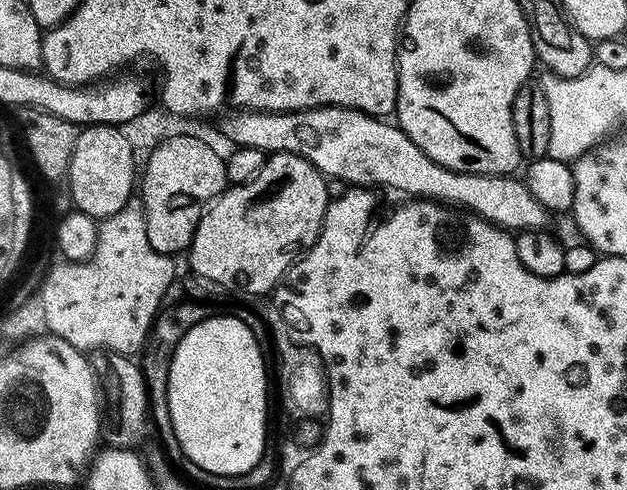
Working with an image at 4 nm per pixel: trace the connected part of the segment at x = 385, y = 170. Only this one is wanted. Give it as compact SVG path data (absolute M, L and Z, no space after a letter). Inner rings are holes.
M329 105L327 107L310 107L306 111L249 111L247 109L236 109L231 113L225 114L224 120L219 120L218 126L222 133L226 133L226 137L230 137L230 141L234 141L237 147L253 147L265 153L275 153L277 151L285 151L291 155L301 155L306 161L310 161L310 165L314 165L320 170L320 174L327 177L329 180L341 179L344 183L360 183L361 188L377 189L376 187L393 187L396 191L405 191L408 197L415 197L420 201L435 201L441 205L449 205L453 203L456 207L465 207L466 210L472 211L473 216L488 220L489 223L494 223L498 227L507 229L512 233L522 231L536 231L544 222L550 218L549 212L546 211L532 195L525 180L520 177L509 177L507 175L471 175L465 171L451 171L442 165L438 165L430 157L426 157L426 153L422 153L422 149L418 149L418 145L414 145L414 141L410 141L410 137L404 131L401 131L399 126L393 125L391 122L385 121L383 118L375 115L369 115L366 111L358 111L355 107L337 107Z

